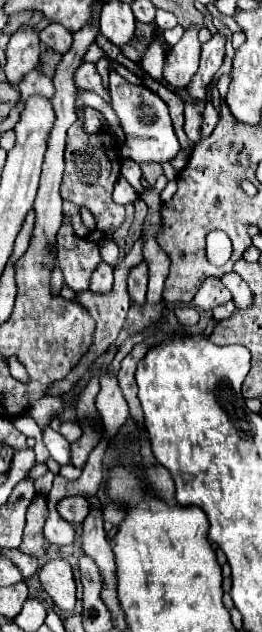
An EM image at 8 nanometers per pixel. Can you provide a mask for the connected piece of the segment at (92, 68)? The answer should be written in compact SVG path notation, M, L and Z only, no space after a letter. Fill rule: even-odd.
M84 63L75 71L75 87L83 89L83 91L91 91L97 93L99 97L103 97L103 101L109 105L111 97L109 91L105 89L101 75L97 73L96 65L94 63Z

